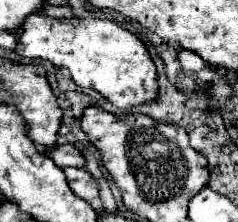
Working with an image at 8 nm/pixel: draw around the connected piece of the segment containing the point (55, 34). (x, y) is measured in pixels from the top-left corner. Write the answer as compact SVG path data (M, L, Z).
M28 16L22 32L18 36L16 54L28 58L48 60L56 68L66 68L72 80L82 88L92 88L100 92L118 108L132 108L146 104L156 98L156 66L146 50L146 46L128 30L102 18L48 18L48 16Z

